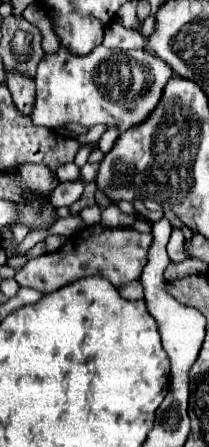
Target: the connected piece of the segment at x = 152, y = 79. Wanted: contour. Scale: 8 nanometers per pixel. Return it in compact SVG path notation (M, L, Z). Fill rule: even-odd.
M60 46L54 54L44 54L36 70L36 104L32 122L48 130L62 128L70 122L82 126L118 126L120 132L142 124L160 102L164 84L174 76L160 58L144 50L120 52L116 48L96 46L90 54L74 54ZM64 82L64 96L62 96Z

